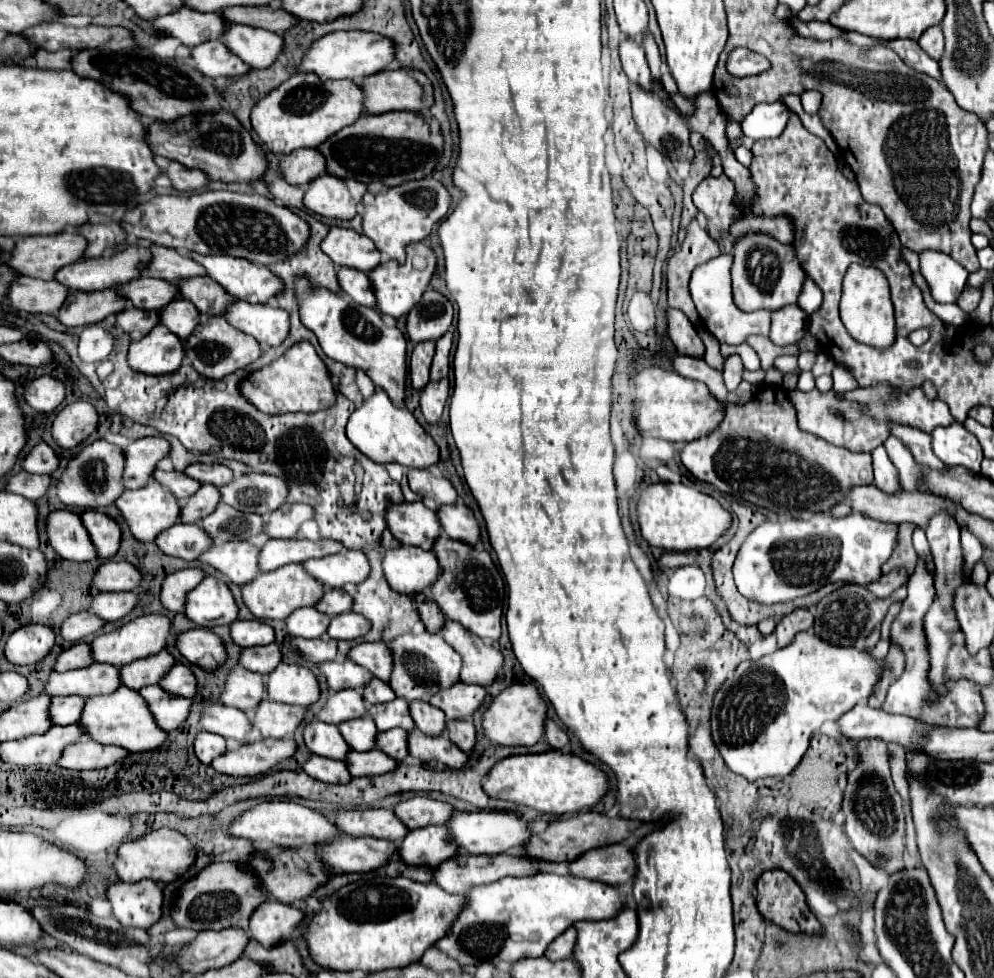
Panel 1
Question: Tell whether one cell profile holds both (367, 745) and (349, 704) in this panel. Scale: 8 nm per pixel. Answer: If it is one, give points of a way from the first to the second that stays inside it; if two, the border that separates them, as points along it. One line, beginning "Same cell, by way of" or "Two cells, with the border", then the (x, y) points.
Two cells, with the border (338, 726), (339, 724), (345, 723), (346, 721), (351, 721), (352, 719), (367, 717), (369, 714)

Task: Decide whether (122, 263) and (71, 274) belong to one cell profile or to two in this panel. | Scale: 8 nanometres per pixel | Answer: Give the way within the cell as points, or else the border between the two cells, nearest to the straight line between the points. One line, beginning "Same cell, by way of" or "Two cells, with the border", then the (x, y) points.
Same cell, by way of (96, 274)

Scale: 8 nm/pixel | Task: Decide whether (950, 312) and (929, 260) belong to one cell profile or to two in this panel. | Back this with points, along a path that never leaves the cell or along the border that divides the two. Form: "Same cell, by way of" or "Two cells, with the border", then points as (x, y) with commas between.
Two cells, with the border (921, 273), (923, 278), (926, 278), (927, 286), (930, 286), (931, 294), (936, 301), (940, 303), (956, 302)

